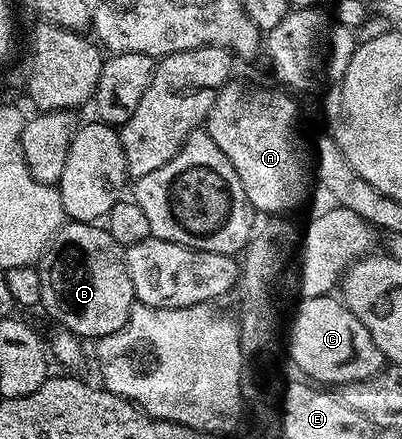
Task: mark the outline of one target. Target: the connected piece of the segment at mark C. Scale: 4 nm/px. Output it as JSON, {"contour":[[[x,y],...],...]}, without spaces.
{"contour":[[[323,294],[313,298],[300,298],[297,303],[292,323],[288,326],[288,354],[292,357],[293,364],[304,373],[301,375],[305,379],[339,388],[348,382],[366,380],[380,373],[386,362],[384,353],[380,351],[378,344],[374,344],[374,336],[370,336],[366,324],[362,324],[362,320],[358,320],[358,316],[354,316],[354,312],[350,312],[339,297]]]}

